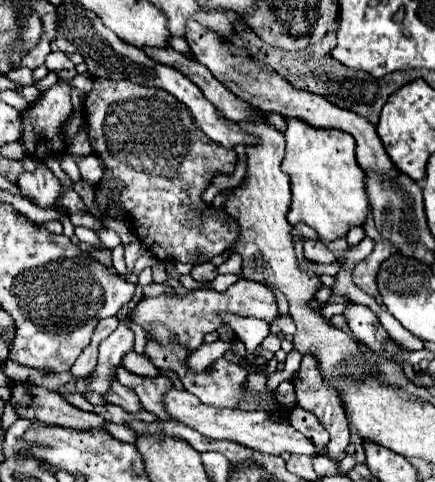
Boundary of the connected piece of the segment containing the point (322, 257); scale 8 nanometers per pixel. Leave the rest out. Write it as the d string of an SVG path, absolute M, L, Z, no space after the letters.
M306 240L304 242L304 256L306 256L306 260L322 262L322 264L336 262L336 256L320 240Z

